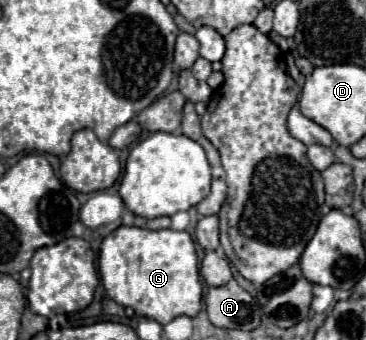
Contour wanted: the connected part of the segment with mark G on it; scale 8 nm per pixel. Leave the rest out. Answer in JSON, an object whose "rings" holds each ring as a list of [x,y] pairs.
{"rings":[[[119,226],[101,242],[99,272],[107,294],[137,314],[169,324],[177,316],[197,316],[201,310],[199,262],[191,236],[177,230],[147,230]]]}

